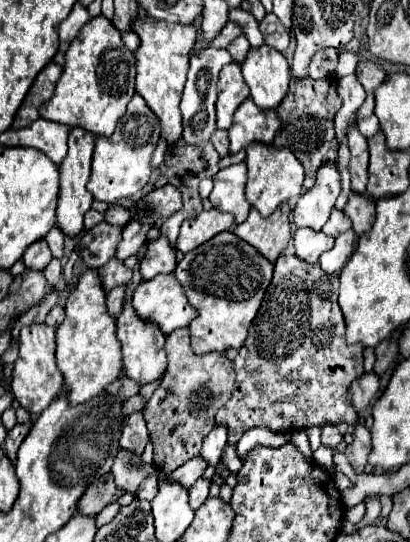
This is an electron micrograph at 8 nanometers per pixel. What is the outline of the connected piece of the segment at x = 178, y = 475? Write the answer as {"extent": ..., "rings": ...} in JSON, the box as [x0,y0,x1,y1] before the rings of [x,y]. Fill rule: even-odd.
{"extent":[167,455,207,489],"rings":[[[197,455],[197,457],[193,457],[193,459],[189,459],[187,463],[183,463],[181,467],[177,467],[167,479],[179,481],[183,487],[189,489],[189,487],[203,475],[205,469],[207,469],[207,461],[205,461],[201,455]]]}

